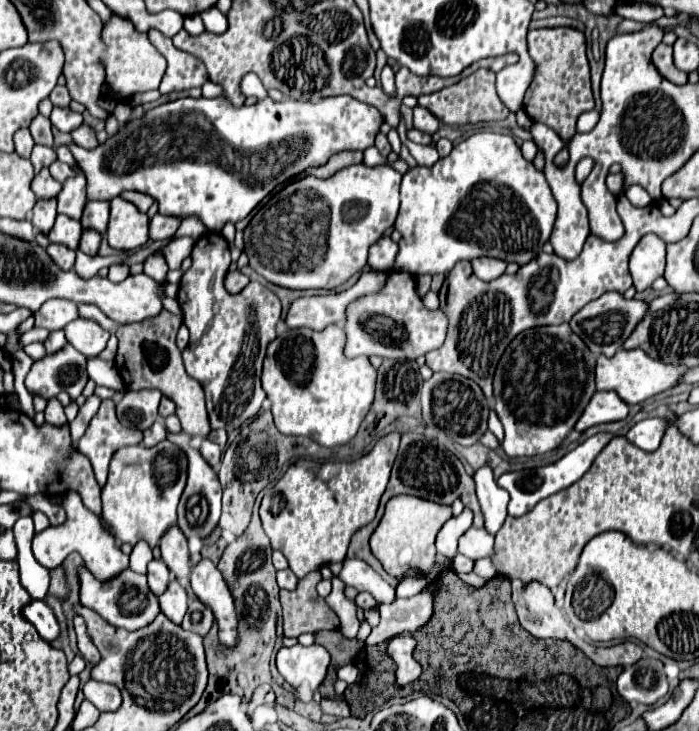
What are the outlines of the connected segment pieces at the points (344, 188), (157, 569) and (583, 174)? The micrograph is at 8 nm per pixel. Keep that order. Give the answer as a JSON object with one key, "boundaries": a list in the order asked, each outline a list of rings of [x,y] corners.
{"boundaries":[[[[365,163],[349,165],[329,179],[309,175],[289,183],[279,193],[275,193],[271,201],[267,199],[267,205],[255,213],[245,229],[245,253],[249,255],[249,265],[267,281],[287,289],[337,289],[367,265],[369,247],[377,243],[389,227],[393,227],[399,211],[399,185],[401,173],[391,165],[367,167]]],[[[153,559],[147,569],[147,579],[149,579],[149,589],[155,595],[161,595],[167,585],[169,585],[169,569],[161,559]]],[[[581,159],[581,161],[577,163],[577,173],[575,173],[577,181],[583,183],[583,181],[589,177],[591,169],[593,169],[593,159]]]]}

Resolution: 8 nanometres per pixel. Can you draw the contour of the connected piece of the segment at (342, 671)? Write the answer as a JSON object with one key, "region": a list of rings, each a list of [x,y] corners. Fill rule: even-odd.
{"region":[[[345,665],[345,667],[339,667],[337,669],[337,677],[345,683],[357,683],[361,681],[361,671],[355,667],[355,665]]]}

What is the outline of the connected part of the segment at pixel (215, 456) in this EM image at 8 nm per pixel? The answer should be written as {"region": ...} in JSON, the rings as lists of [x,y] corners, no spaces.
{"region":[[[205,439],[205,441],[203,441],[203,445],[201,445],[201,453],[203,453],[203,457],[207,459],[207,463],[215,467],[215,465],[221,461],[223,449],[221,449],[217,443],[213,443],[213,441]]]}

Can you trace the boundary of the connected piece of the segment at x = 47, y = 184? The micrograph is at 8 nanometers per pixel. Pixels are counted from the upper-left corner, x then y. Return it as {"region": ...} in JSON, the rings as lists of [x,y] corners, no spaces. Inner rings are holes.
{"region":[[[43,169],[41,173],[35,175],[35,179],[31,183],[31,189],[37,195],[37,199],[45,199],[45,197],[57,199],[57,193],[61,193],[61,183],[51,177],[49,169]]]}

